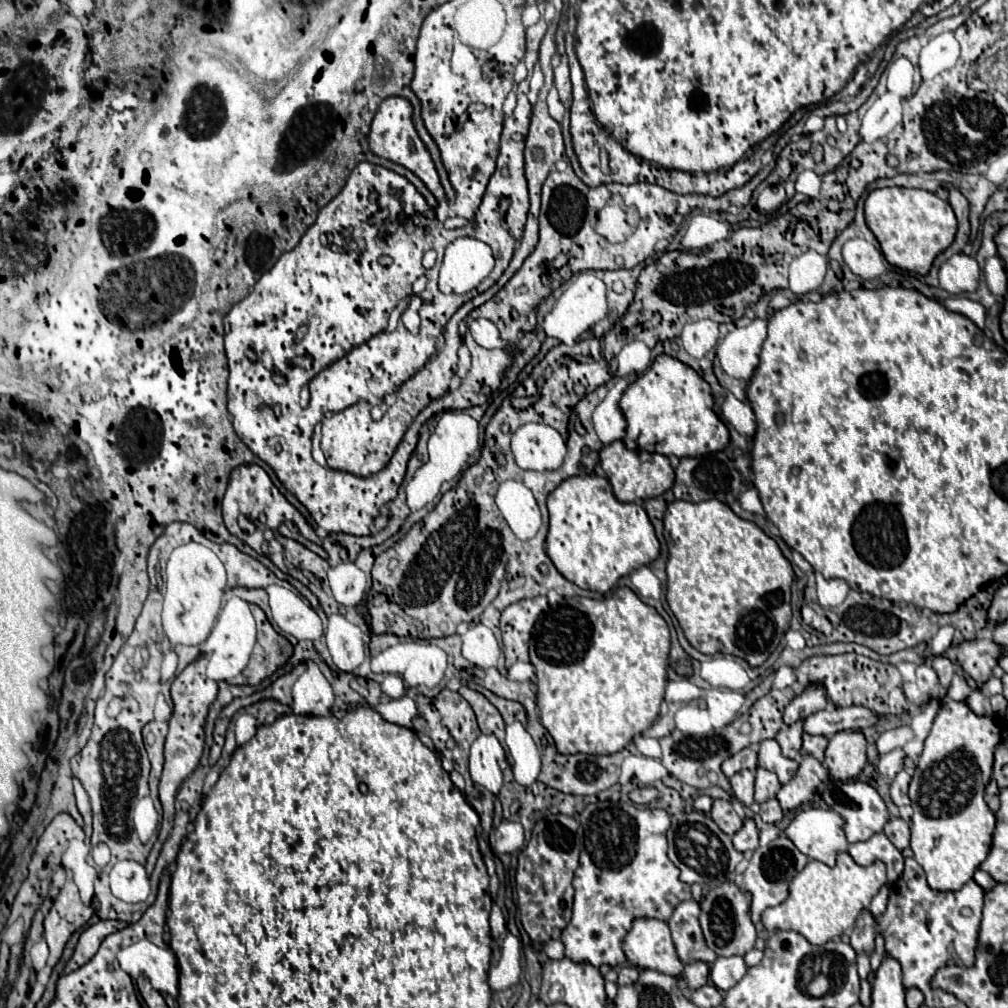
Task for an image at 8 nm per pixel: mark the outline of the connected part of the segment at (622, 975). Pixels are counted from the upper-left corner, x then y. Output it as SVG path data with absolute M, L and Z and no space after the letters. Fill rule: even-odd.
M623 966L623 968L619 968L619 980L617 980L617 984L619 986L623 986L623 984L635 984L637 978L639 978L639 970L637 968Z

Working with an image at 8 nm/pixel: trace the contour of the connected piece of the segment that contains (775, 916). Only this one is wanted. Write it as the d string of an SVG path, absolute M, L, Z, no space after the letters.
M847 852L837 856L835 868L811 860L803 872L791 880L789 898L783 904L763 912L763 926L767 930L795 930L811 944L825 944L855 924L855 916L859 916L859 912L871 904L871 898L879 892L881 886L885 886L885 882L887 876L883 862L875 862L863 868L855 864Z

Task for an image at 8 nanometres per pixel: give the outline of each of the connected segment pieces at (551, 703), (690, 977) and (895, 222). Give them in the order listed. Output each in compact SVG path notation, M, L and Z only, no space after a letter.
M617 588L611 596L601 598L601 600L593 600L593 598L581 598L581 596L573 596L573 598L565 598L557 608L551 608L547 612L543 612L543 616L539 616L539 620L535 622L533 628L533 636L531 636L531 664L535 666L535 674L537 674L537 706L541 710L541 724L547 728L547 732L553 736L557 752L559 754L577 754L577 752L585 752L585 754L615 754L619 750L623 750L637 734L645 732L659 716L659 706L663 702L663 694L665 694L665 684L667 684L667 658L669 658L669 628L667 622L659 616L659 612L653 606L647 606L645 602L639 600L639 596L631 590L631 588Z
M687 964L687 968L683 972L685 972L685 980L691 990L697 990L709 982L709 978L707 978L709 966L707 964Z
M919 188L873 190L865 200L865 218L867 226L877 236L887 262L921 276L929 272L935 256L953 244L957 232L957 220L949 202Z

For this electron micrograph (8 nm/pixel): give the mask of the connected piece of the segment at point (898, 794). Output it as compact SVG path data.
M901 770L895 780L891 782L891 800L895 802L895 806L903 806L903 804L909 804L909 796L907 796L907 788L909 788L909 782L911 782L911 776Z

